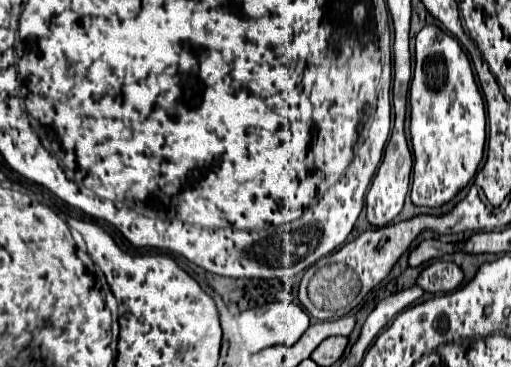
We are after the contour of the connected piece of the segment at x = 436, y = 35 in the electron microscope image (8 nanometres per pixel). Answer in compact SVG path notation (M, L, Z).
M425 26L415 40L415 72L409 86L409 106L411 106L411 150L413 150L413 184L411 184L411 202L415 206L439 208L451 202L475 176L481 160L487 138L487 118L485 104L475 82L471 62L463 52L457 38L445 34L439 26Z

